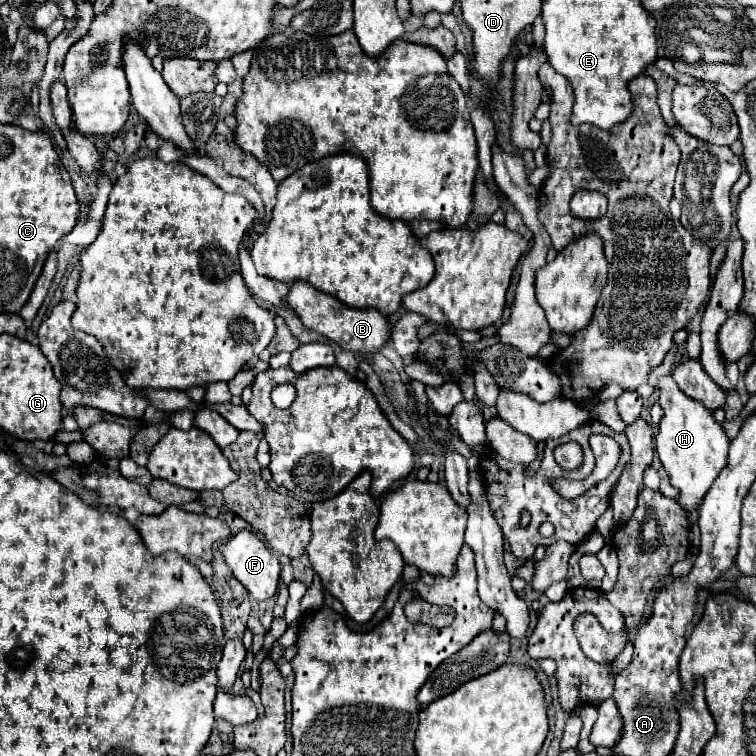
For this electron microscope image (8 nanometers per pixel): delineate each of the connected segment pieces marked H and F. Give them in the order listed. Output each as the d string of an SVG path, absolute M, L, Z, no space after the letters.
M670 375L660 377L656 387L660 391L658 403L664 409L664 417L662 417L658 433L656 433L658 457L670 475L670 483L680 491L678 503L686 511L690 511L702 501L702 497L710 489L712 481L726 467L730 439L728 439L722 423L718 423L714 419L712 411L704 409L704 405L700 405L700 401L684 395L684 391L674 385Z
M250 529L240 531L238 535L234 535L228 543L220 545L220 553L224 555L226 563L230 565L234 577L244 585L244 589L256 599L256 601L264 601L276 595L276 585L278 585L278 577L280 577L280 563L278 557L266 547L264 541L258 539L256 533L252 533Z

